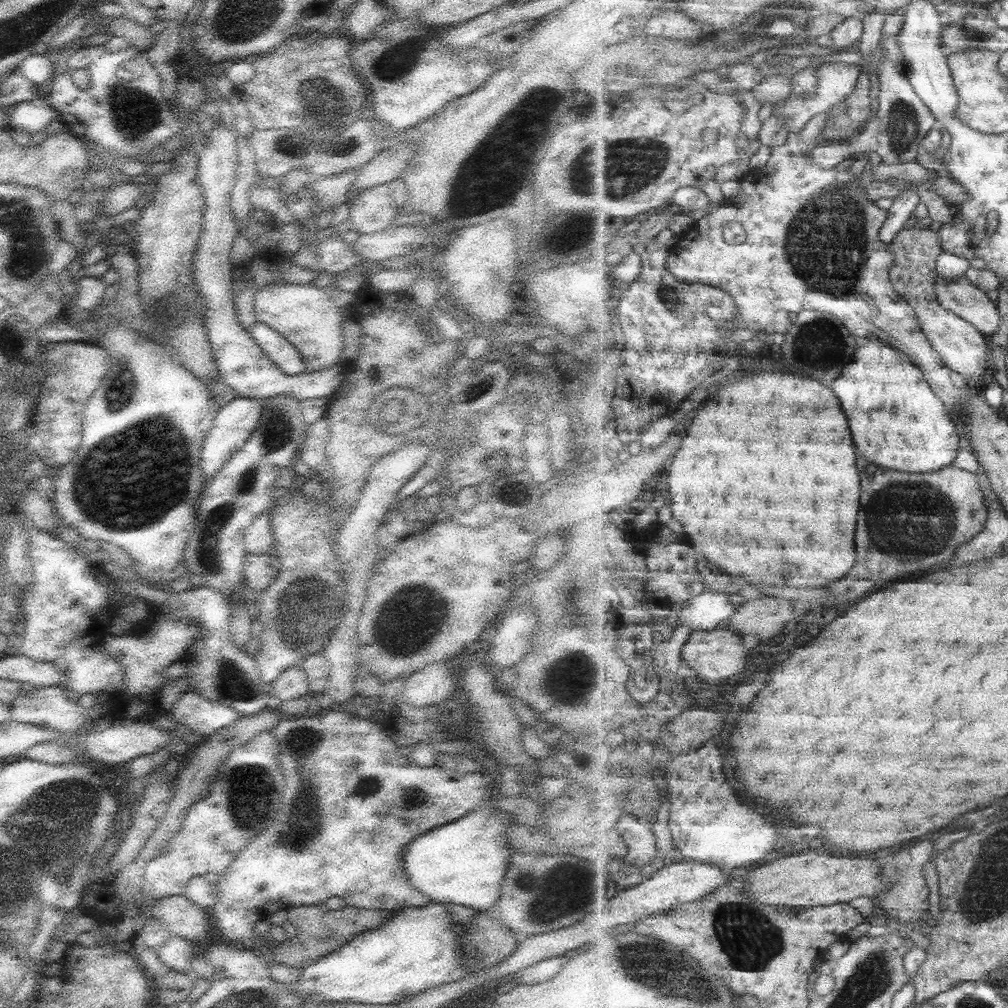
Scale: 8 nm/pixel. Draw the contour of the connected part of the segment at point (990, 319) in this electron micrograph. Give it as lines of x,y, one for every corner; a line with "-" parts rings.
939,275
937,296
942,306
968,322
973,322
987,337
992,338
997,334
1002,324
999,304
992,302
990,296
967,277
960,278
958,282
950,282

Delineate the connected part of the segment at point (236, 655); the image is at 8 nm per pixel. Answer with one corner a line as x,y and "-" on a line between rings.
144,580
140,584
140,598
153,602
159,610
164,610
164,606
168,606
168,612
174,618
190,616
202,628
202,637
198,642
190,644
184,658
181,659
188,663
186,674
181,677
188,682
187,691
192,690
208,700
218,700
230,705
242,713
242,716
258,714
267,707
266,700
269,698
270,686
262,682
257,660
232,641
230,632
232,612
228,594
206,585
182,593
168,593

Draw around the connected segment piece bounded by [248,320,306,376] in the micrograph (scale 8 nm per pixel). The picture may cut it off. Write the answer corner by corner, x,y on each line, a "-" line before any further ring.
257,320
248,332
260,349
272,358
272,362
284,374
294,376
304,372
306,368
304,358
293,345
290,345
288,339
284,339
282,334
279,334
274,328

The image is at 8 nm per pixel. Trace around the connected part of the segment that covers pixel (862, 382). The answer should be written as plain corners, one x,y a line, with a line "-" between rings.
866,338
856,349
856,361
832,384
846,414
860,452
866,460
887,469
930,473
953,465
962,450
962,436
952,413
926,380
910,355
879,340

